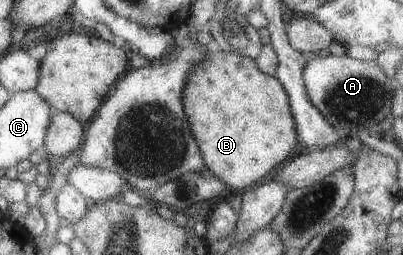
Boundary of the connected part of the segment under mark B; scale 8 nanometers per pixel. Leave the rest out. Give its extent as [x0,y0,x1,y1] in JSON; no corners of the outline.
[181,48,297,193]

